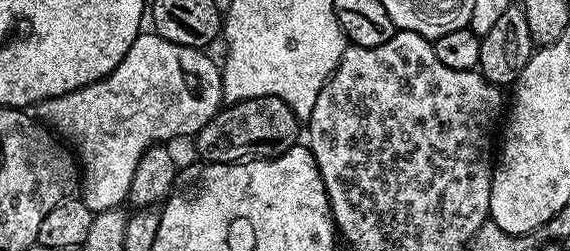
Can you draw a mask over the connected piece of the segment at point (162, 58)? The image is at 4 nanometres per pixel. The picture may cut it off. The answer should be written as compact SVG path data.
M142 31L137 34L135 43L131 43L127 55L123 55L115 71L87 87L40 102L37 109L40 120L75 150L83 174L79 181L79 197L92 213L96 215L126 204L131 178L135 175L135 167L139 167L139 159L143 159L143 151L152 145L173 143L176 137L192 138L208 126L215 114L221 112L222 66L218 62L216 65L207 54L186 45L171 43L152 31Z

